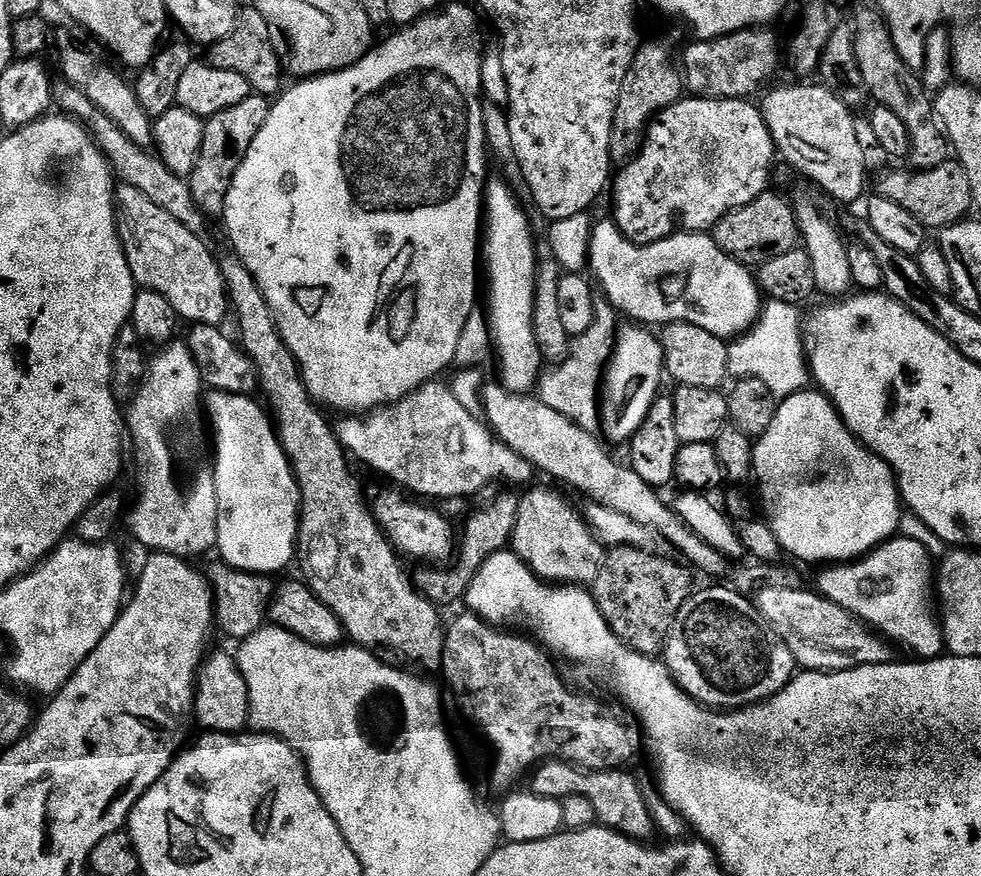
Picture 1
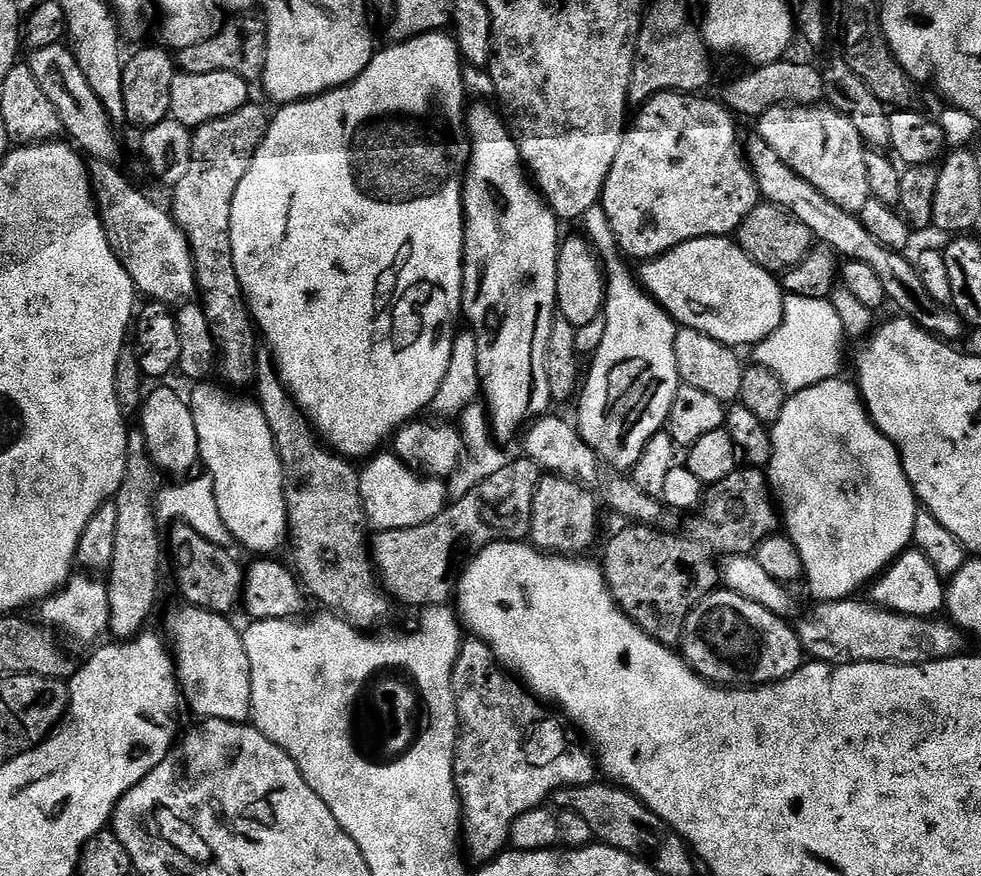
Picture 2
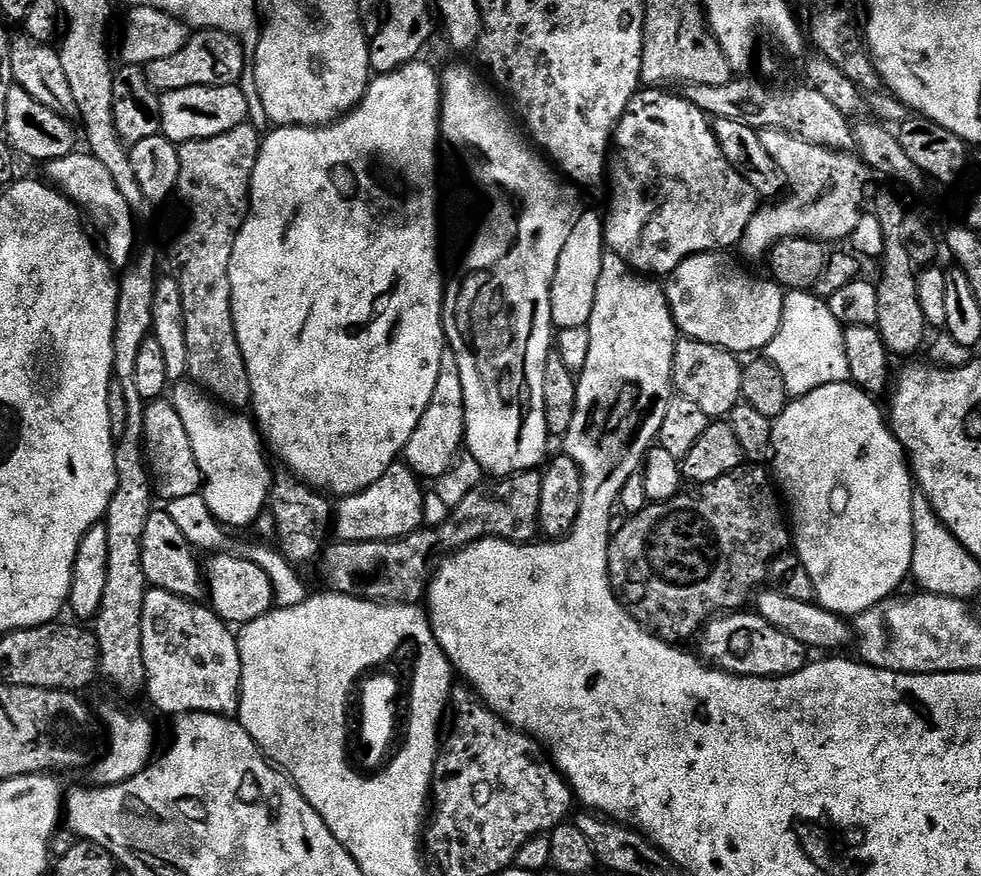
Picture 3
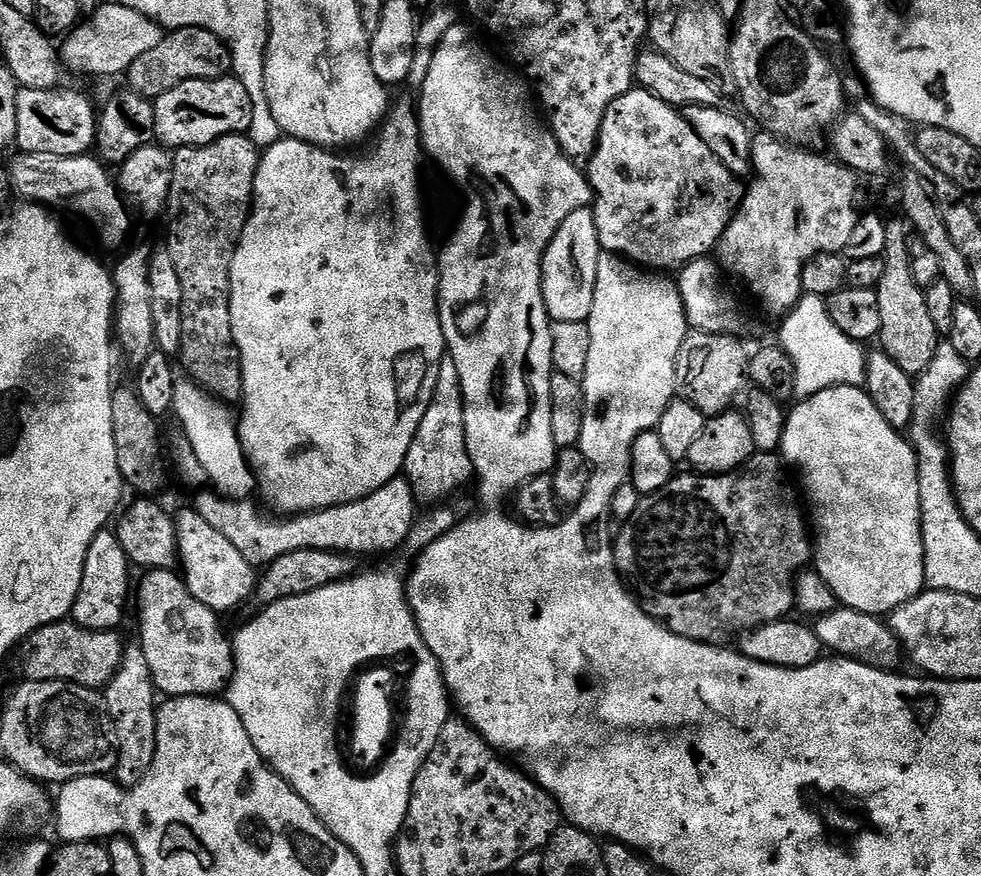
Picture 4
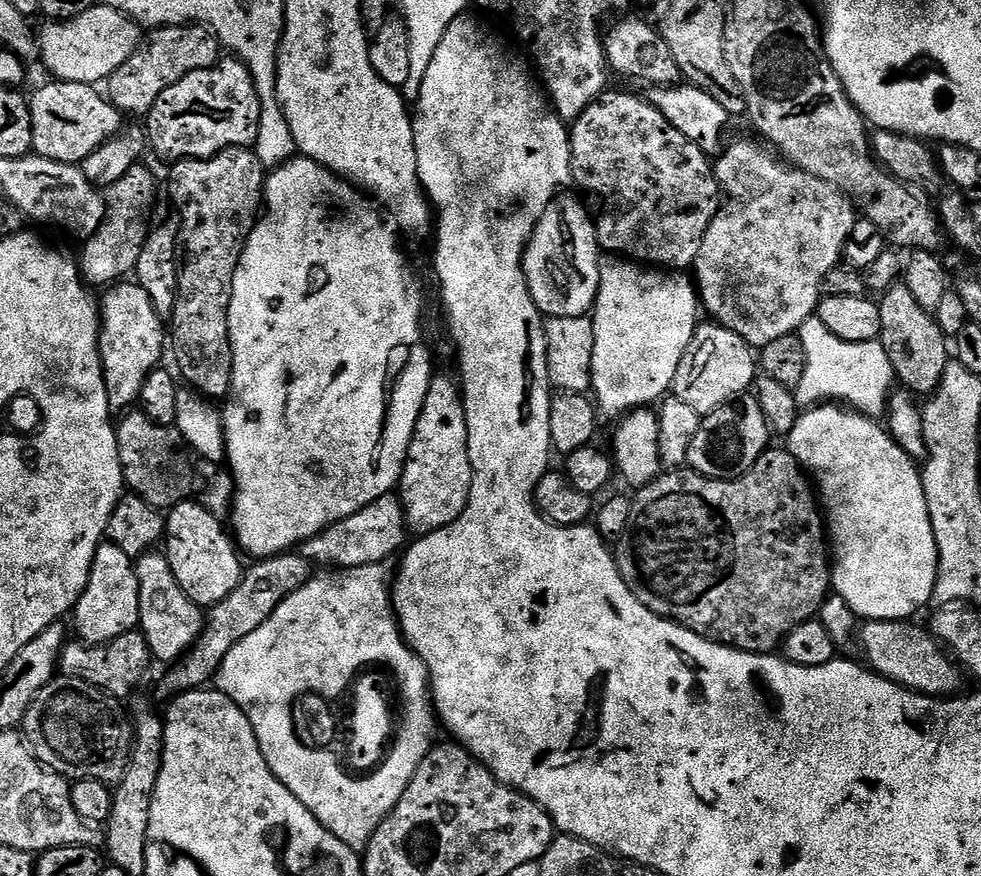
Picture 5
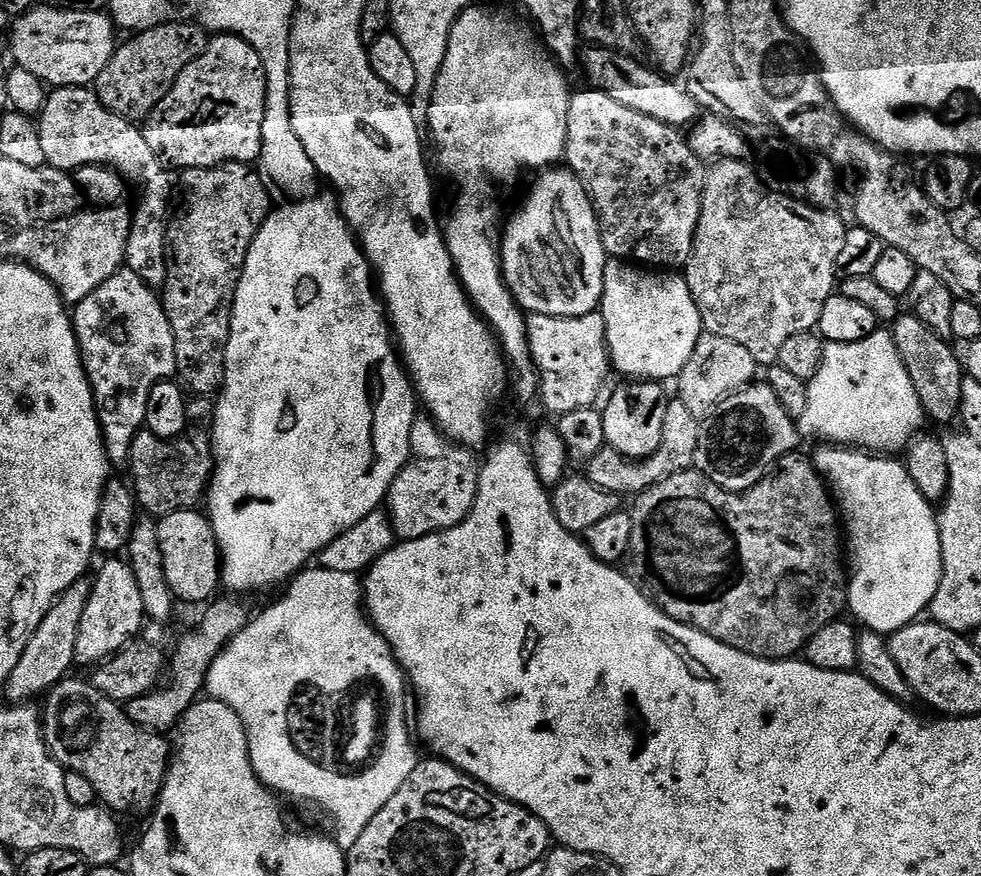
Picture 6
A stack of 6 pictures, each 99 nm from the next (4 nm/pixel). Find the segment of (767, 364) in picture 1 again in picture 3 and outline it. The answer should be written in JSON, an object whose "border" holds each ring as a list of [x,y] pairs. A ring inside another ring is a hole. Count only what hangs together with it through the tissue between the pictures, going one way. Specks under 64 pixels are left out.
{"border":[[[792,290],[784,297],[784,313],[777,332],[771,333],[767,359],[778,366],[786,378],[789,397],[810,394],[827,384],[842,384],[850,377],[850,358],[846,356],[845,325],[841,324],[827,299],[812,290]]]}

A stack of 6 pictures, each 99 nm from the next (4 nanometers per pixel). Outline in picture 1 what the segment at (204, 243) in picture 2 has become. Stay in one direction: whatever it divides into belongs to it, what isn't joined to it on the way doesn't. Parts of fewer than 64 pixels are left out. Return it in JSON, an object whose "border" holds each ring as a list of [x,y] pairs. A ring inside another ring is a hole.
{"border":[[[253,94],[238,102],[238,106],[230,106],[230,110],[222,110],[207,117],[198,162],[194,166],[192,175],[187,177],[194,202],[205,217],[219,217],[223,213],[226,194],[230,190],[234,174],[246,158],[254,138],[258,138],[258,130],[262,130],[271,109],[269,97]]]}

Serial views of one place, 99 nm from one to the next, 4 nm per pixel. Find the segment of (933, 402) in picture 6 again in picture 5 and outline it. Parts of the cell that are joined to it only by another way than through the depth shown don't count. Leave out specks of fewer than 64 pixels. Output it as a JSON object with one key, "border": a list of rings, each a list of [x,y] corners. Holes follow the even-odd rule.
{"border":[[[903,282],[883,293],[878,300],[882,314],[882,330],[879,342],[890,358],[890,366],[895,379],[900,380],[907,391],[920,398],[927,398],[936,391],[942,382],[942,374],[946,374],[946,366],[950,362],[950,340],[938,326],[935,315],[922,306],[918,306],[918,298],[910,294]]]}

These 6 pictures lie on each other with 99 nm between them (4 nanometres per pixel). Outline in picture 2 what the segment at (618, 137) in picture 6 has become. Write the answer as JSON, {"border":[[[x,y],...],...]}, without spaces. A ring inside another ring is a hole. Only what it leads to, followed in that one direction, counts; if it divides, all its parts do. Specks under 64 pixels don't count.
{"border":[[[659,92],[657,96],[651,96],[649,100],[639,105],[638,111],[640,112],[636,116],[636,121],[629,123],[627,125],[624,137],[622,138],[622,146],[618,146],[618,158],[614,158],[614,166],[610,166],[610,174],[606,178],[604,183],[604,194],[602,197],[602,203],[605,208],[606,217],[608,217],[610,226],[613,227],[613,232],[616,235],[617,242],[619,244],[619,251],[623,253],[625,257],[633,256],[636,262],[647,262],[656,259],[656,257],[666,254],[670,250],[674,250],[678,246],[682,246],[686,242],[691,240],[697,240],[698,238],[706,238],[707,236],[726,236],[731,237],[735,233],[736,229],[739,228],[740,223],[746,218],[746,214],[750,214],[750,210],[754,210],[762,203],[762,197],[760,194],[760,187],[756,181],[756,175],[752,173],[751,168],[748,167],[748,162],[746,159],[746,148],[742,143],[742,136],[740,140],[740,132],[736,129],[736,124],[738,124],[737,117],[733,116],[727,108],[724,107],[723,103],[717,102],[716,104],[712,100],[703,100],[705,97],[700,94],[685,94],[683,92]]]}

